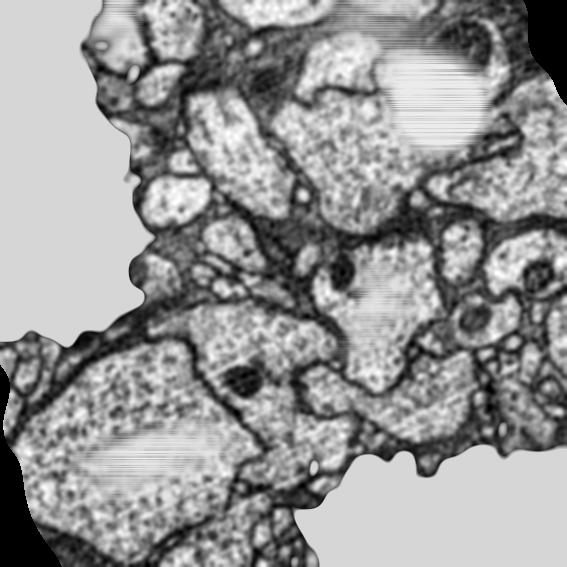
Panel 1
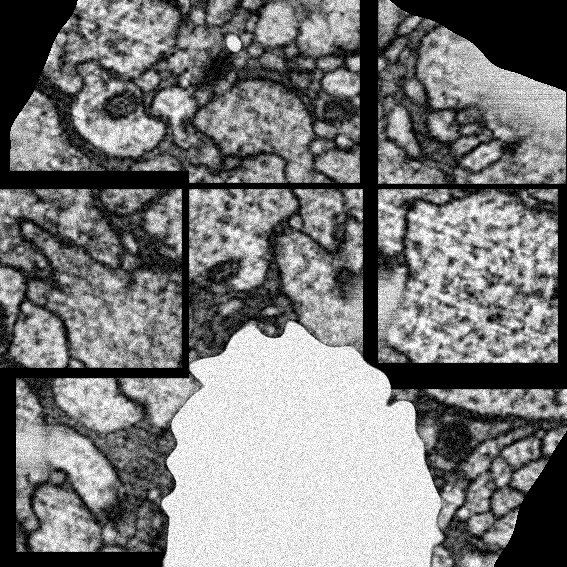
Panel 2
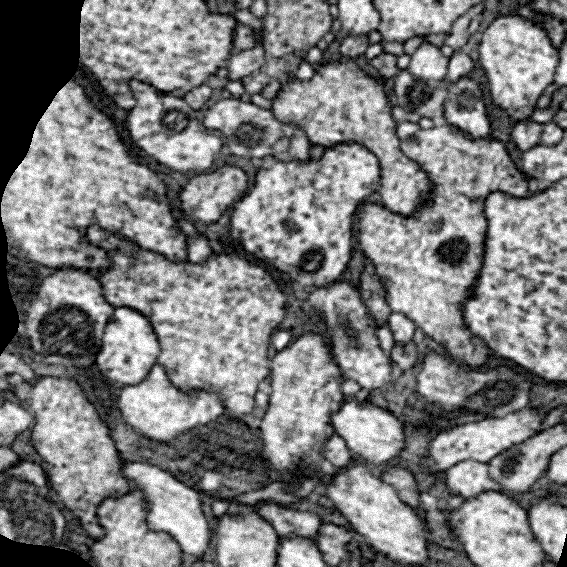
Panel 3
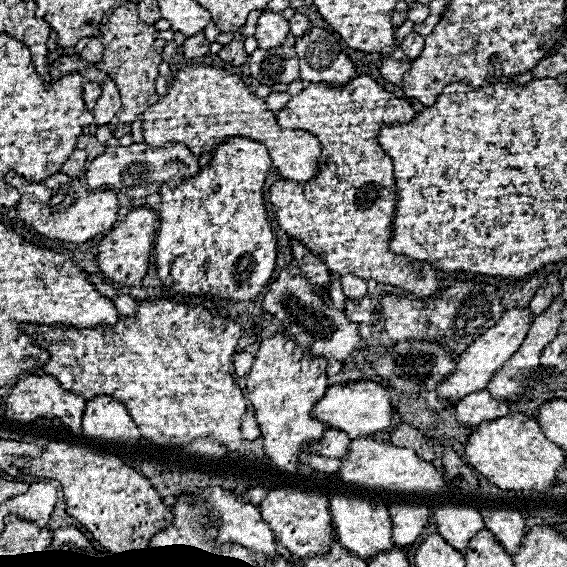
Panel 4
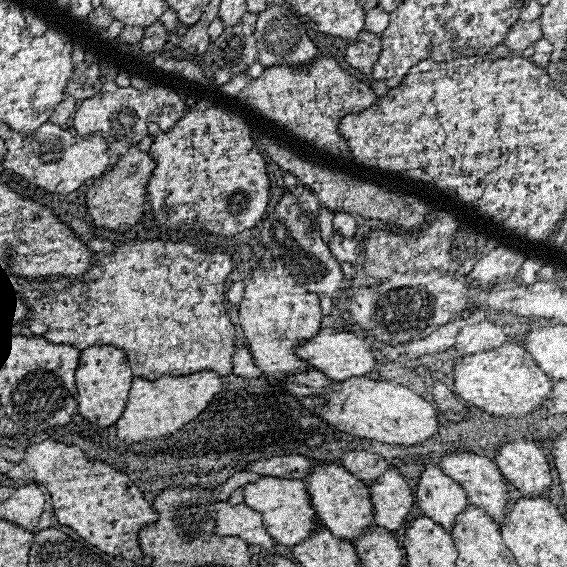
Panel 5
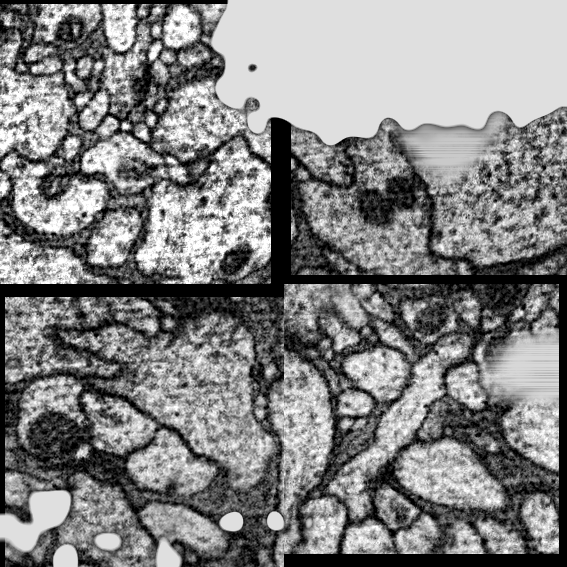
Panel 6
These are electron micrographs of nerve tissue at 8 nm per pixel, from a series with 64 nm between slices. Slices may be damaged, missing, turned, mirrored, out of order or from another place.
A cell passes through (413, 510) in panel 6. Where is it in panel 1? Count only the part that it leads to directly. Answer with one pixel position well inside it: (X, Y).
(113, 92)

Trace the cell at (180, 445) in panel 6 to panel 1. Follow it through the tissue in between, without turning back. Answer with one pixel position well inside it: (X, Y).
(344, 57)

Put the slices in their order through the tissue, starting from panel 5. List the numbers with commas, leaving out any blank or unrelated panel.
5, 4, 3, 1, 2, 6

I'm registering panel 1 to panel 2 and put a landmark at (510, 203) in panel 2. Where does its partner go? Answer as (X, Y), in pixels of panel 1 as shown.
(194, 520)

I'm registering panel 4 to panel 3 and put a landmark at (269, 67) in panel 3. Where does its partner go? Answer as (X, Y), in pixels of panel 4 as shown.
(129, 104)

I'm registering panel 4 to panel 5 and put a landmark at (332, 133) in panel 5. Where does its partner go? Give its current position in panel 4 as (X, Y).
(370, 143)

